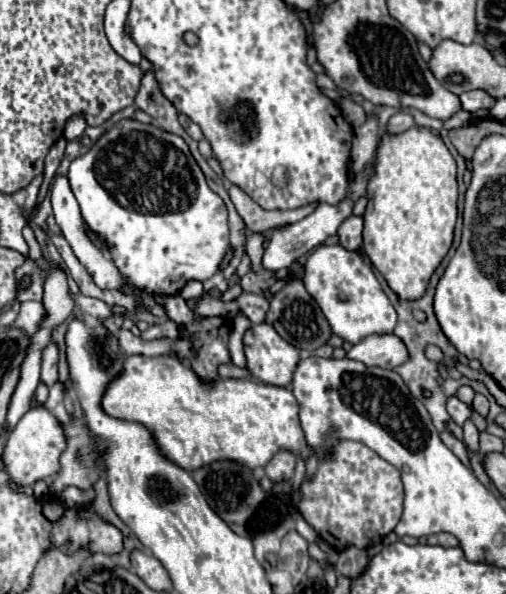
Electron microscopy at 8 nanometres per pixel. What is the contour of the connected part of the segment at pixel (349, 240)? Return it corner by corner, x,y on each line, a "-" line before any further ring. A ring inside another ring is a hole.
351,215
349,219
343,221
343,225
339,227
339,243
349,249
349,251
357,251
361,247
361,233
363,233
363,217

